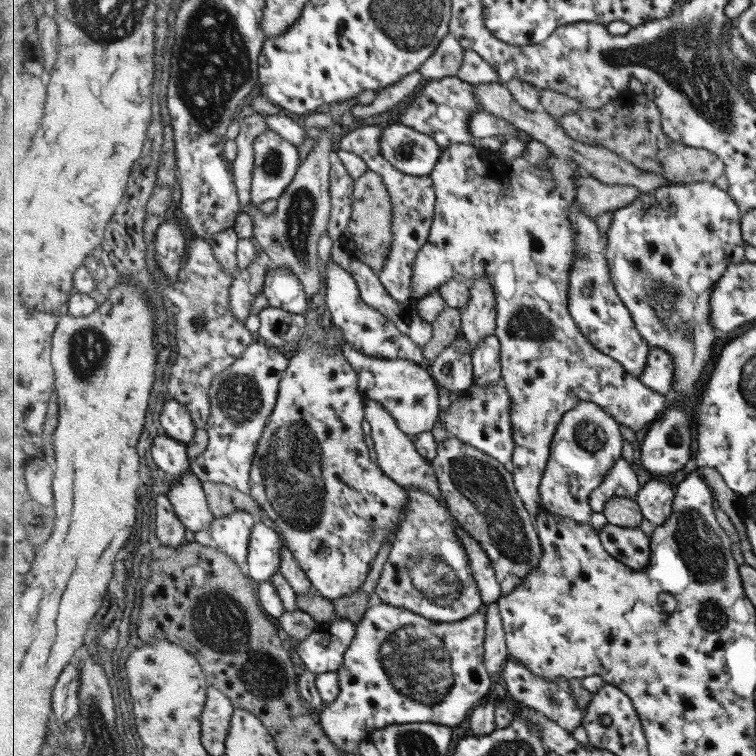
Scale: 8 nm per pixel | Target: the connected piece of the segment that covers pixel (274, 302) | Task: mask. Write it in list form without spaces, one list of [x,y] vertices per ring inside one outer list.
[[[273,266],[266,274],[266,281],[262,294],[268,299],[268,304],[295,314],[305,314],[309,306],[308,294],[299,277],[285,267]]]

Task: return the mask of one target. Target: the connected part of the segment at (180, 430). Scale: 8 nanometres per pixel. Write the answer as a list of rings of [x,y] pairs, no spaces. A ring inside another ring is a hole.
[[[168,397],[158,418],[165,434],[176,441],[187,444],[195,438],[195,421],[189,413],[189,408],[178,400]]]

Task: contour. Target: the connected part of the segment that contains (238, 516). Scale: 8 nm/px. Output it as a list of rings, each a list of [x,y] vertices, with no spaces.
[[[235,511],[229,516],[216,519],[205,530],[191,534],[194,542],[217,547],[231,555],[247,574],[247,555],[253,527],[257,519],[247,511]]]

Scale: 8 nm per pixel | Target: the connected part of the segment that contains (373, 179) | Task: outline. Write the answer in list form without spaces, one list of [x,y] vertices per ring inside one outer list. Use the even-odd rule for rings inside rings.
[[[367,171],[354,184],[352,217],[343,234],[341,244],[345,251],[379,272],[385,267],[386,258],[394,246],[394,203],[383,177],[375,171]]]

